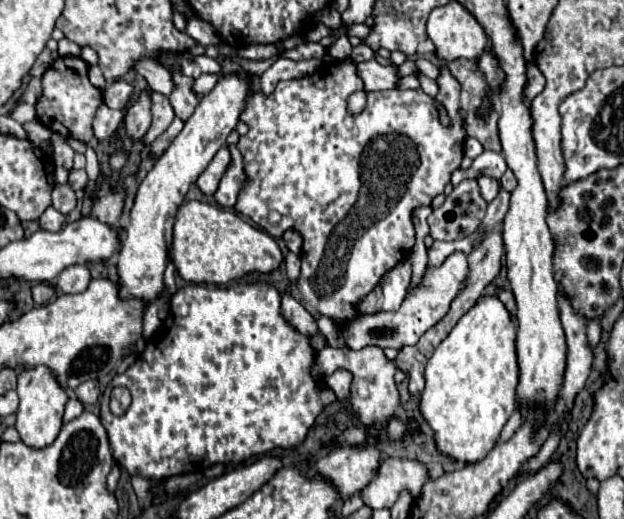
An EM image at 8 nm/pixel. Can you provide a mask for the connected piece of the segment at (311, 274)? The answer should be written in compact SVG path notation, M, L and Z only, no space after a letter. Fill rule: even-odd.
M351 61L323 63L313 75L279 81L273 93L265 95L263 91L255 91L247 99L241 121L249 125L249 131L241 135L237 143L245 161L247 185L237 197L235 211L249 217L273 237L279 237L287 229L301 233L301 275L297 283L289 281L287 293L297 299L315 321L329 317L337 329L343 329L355 319L355 303L359 303L391 267L409 257L415 245L415 229L411 223L413 209L431 205L433 197L443 193L453 169L461 165L465 141L465 123L459 115L461 85L447 67L439 67L435 81L439 85L435 99L449 111L449 127L439 123L433 97L423 93L423 89L369 91L363 113L349 115L349 95L363 91L363 81ZM271 211L281 215L277 225L269 223Z

